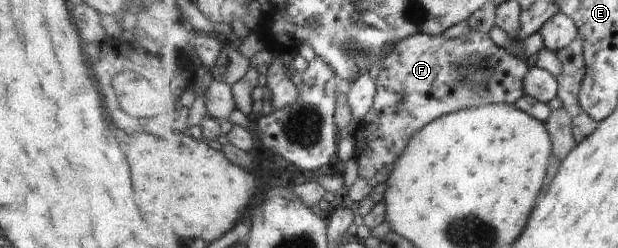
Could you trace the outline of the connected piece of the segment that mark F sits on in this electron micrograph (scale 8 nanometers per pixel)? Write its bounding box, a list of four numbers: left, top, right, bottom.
[353,29,530,187]

